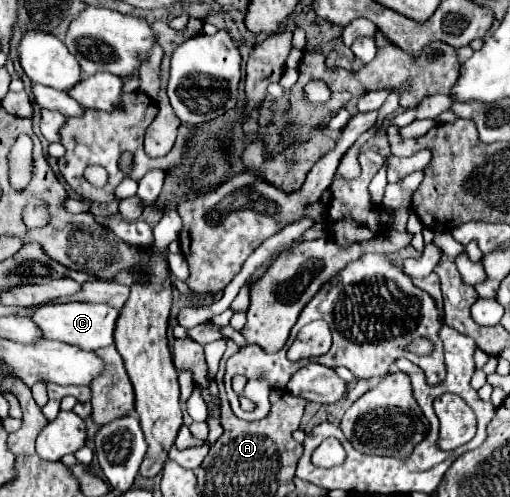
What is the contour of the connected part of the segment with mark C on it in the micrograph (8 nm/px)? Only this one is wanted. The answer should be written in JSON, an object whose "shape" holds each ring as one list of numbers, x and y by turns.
{"shape":[[49,303,35,311,33,321,43,329,45,339,63,341,69,345,83,345,83,349,101,349,115,343,113,331,119,319,119,311,109,305,95,303]]}

